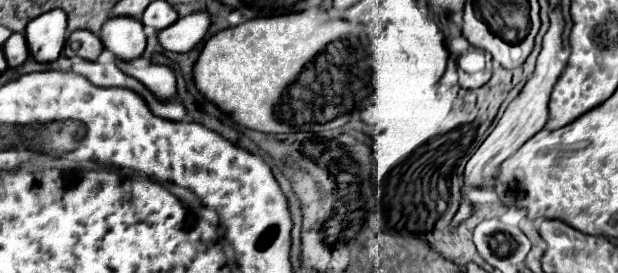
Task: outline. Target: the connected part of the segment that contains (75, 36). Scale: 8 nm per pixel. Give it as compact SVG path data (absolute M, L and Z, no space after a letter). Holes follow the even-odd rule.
M76 31L76 33L72 33L68 37L68 43L66 43L64 53L68 57L74 57L76 55L76 57L82 57L82 59L88 59L88 61L96 61L98 55L102 53L102 49L104 49L104 45L102 45L102 41L100 41L98 35L88 33L88 31ZM72 41L78 41L80 43L80 47L76 51L70 49L70 43Z

